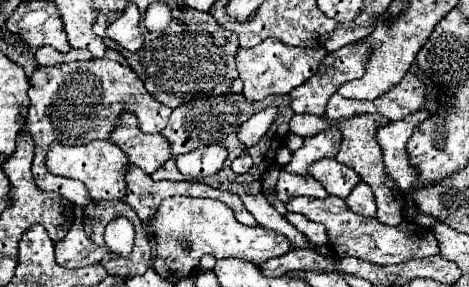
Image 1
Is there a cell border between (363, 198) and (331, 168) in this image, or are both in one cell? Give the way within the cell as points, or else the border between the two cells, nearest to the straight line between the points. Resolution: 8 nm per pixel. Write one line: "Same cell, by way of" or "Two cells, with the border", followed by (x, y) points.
Two cells, with the border (345, 200), (351, 194), (351, 191), (357, 186), (357, 183), (360, 183), (362, 180)

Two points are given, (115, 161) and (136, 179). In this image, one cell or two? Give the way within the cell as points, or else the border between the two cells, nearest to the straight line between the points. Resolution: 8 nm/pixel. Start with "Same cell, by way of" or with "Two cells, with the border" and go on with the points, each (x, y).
Two cells, with the border (124, 198), (124, 196), (126, 195), (127, 188), (127, 182), (125, 181), (126, 174), (129, 170), (129, 167), (132, 164)

